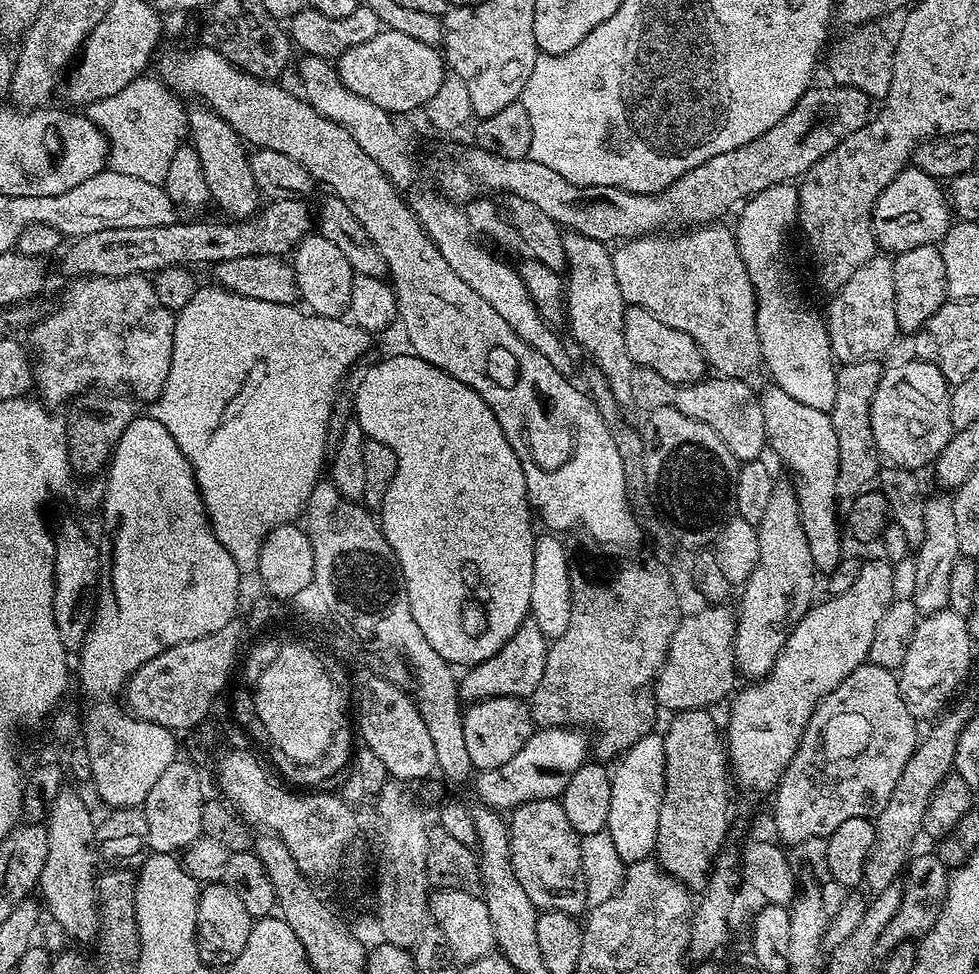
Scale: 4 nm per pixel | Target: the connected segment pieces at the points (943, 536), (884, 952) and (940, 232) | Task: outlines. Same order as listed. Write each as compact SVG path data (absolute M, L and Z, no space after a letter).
M948 494L940 495L944 496L929 495L925 499L926 534L922 534L922 542L914 556L917 564L917 573L915 575L914 592L911 600L916 604L916 611L921 614L941 612L944 608L948 607L948 599L950 598L950 570L954 570L957 560L961 559L960 547L958 546L958 529L954 523L952 496Z
M935 851L913 855L906 865L906 871L902 876L904 893L902 894L902 906L898 906L898 914L890 918L886 930L882 930L878 938L876 955L885 958L899 943L906 941L919 941L938 922L938 914L942 914L942 906L948 897L948 877L950 870L938 858Z
M915 166L903 168L898 178L894 178L894 182L882 190L878 202L872 208L872 233L883 251L885 248L892 252L888 254L914 250L914 246L939 245L953 223L954 213L945 185Z

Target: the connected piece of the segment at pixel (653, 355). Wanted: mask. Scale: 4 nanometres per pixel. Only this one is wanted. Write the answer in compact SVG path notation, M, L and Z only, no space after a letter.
M628 306L624 309L624 333L626 334L626 350L630 354L633 365L642 368L653 368L666 378L666 382L677 386L693 384L705 379L706 361L700 345L682 330L674 330L674 326L666 326L654 314L645 308Z

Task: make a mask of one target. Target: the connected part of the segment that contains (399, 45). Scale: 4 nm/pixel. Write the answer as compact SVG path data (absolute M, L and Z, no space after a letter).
M382 30L370 42L350 46L335 61L336 75L354 94L362 94L374 106L393 114L423 109L438 94L446 75L446 61L433 45L418 42L407 34Z

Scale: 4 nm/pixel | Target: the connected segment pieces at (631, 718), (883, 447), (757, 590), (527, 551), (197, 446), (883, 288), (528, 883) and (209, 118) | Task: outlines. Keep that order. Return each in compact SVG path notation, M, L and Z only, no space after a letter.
M571 544L567 545L568 555L570 557L568 562L568 573L572 579L572 613L570 614L570 626L566 626L566 634L562 634L557 640L551 641L548 645L548 657L546 658L546 670L542 674L542 682L538 682L538 690L534 690L534 694L530 697L530 707L532 709L532 722L537 729L541 728L563 728L565 726L584 726L580 724L589 724L590 727L596 728L597 736L595 740L594 736L594 752L596 752L601 761L608 762L608 759L613 756L613 758L619 757L621 754L628 751L630 746L634 746L634 742L638 742L642 737L649 735L653 731L652 723L656 720L656 712L658 713L658 705L656 702L656 694L654 691L654 685L656 682L656 675L660 672L660 667L664 665L664 659L668 653L668 647L670 642L674 638L674 630L678 630L680 621L682 619L681 612L679 610L678 598L675 597L674 586L671 585L671 578L668 576L667 571L663 567L659 568L643 568L640 564L635 564L628 556L616 556L613 560L607 560L604 556L595 556L592 552L587 552L580 544Z
M909 358L893 368L885 367L870 406L870 424L881 457L897 468L921 470L927 464L929 467L954 431L950 422L951 397L947 378L930 362Z
M777 483L774 494L770 494L770 503L762 514L762 522L758 526L758 546L760 557L754 574L742 585L744 592L740 596L740 608L736 612L736 667L744 678L763 678L774 666L782 646L786 646L786 638L798 626L798 622L808 613L814 603L812 595L816 592L816 576L818 569L810 554L810 545L806 542L806 530L802 530L802 518L796 501L796 489L791 483Z
M407 354L408 356L392 356L381 359L380 363L368 369L368 373L362 379L362 384L358 388L356 394L356 412L355 420L360 423L365 437L369 440L377 440L386 446L390 446L390 450L394 450L396 461L398 462L398 470L394 474L394 478L390 482L390 490L386 490L386 498L382 502L382 506L378 509L378 523L386 542L390 542L390 546L394 550L394 554L400 563L402 570L402 578L406 586L406 594L410 598L410 614L414 614L414 622L418 622L418 630L422 630L422 634L426 637L426 642L430 642L430 646L434 646L434 650L438 650L438 654L442 654L442 658L453 666L471 666L486 662L486 658L494 658L494 654L498 654L498 650L502 650L502 646L506 646L508 639L517 632L519 628L529 619L530 616L530 586L534 586L534 546L537 537L532 536L532 520L534 524L534 513L528 502L528 491L526 490L526 478L522 474L522 462L518 462L518 454L514 454L514 450L510 446L510 442L506 442L506 434L502 434L502 426L498 426L498 418L494 418L494 414L490 410L490 406L486 406L486 402L482 402L482 398L474 390L470 390L470 386L466 386L462 382L458 382L458 378L454 378L449 372L443 368L434 366L430 362L426 362L421 356L415 354Z
M220 287L220 324L176 324L174 326L174 348L170 370L166 374L166 386L156 400L151 401L150 414L178 442L182 454L191 462L196 473L196 484L200 487L200 494L204 497L204 507L208 509L208 518L218 542L234 558L241 573L252 574L256 571L258 554L266 534L274 530L279 524L287 524L297 519L296 515L303 513L308 507L308 499L314 486L321 479L320 467L326 464L326 449L330 444L328 419L331 408L341 381L347 375L349 368L359 361L365 352L369 351L369 333L364 332L357 324L347 319L340 320L336 316L317 316L307 311L299 312L299 307L290 304L275 304L262 302L245 296L235 296Z
M877 258L850 278L850 282L840 289L836 300L826 311L828 337L833 353L848 352L847 362L862 362L883 357L883 352L898 337L896 307L894 306L894 274L892 260Z
M559 799L526 802L511 809L507 821L510 866L514 866L514 878L518 878L522 890L526 890L526 895L530 897L530 902L534 902L540 912L561 912L567 916L579 917L589 907L580 849L582 837L574 830L574 826L570 826L570 822L566 822L566 810L562 810Z
M197 107L187 109L186 132L190 137L190 147L198 154L198 162L202 162L202 178L206 178L211 203L216 203L228 215L225 217L233 221L247 220L249 216L256 215L262 197L256 188L254 174L250 174L250 162L244 152L245 141L211 108Z

